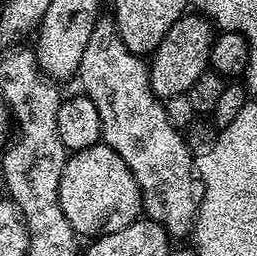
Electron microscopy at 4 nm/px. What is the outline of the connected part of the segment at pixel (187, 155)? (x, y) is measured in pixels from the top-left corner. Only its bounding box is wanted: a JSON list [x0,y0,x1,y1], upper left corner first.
[77,19,203,239]

